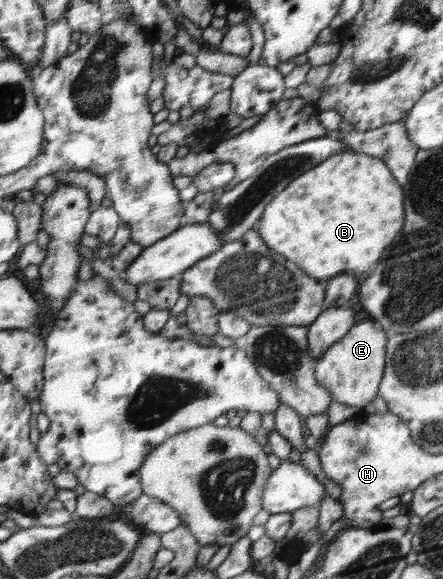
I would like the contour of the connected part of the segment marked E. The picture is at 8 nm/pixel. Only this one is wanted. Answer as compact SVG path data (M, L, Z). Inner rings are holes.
M356 321L355 325L315 362L315 377L327 391L332 393L334 401L342 403L342 405L358 406L364 409L368 403L372 403L379 395L379 385L382 381L382 373L384 370L384 351L386 348L386 337L388 333L376 327L372 321Z

